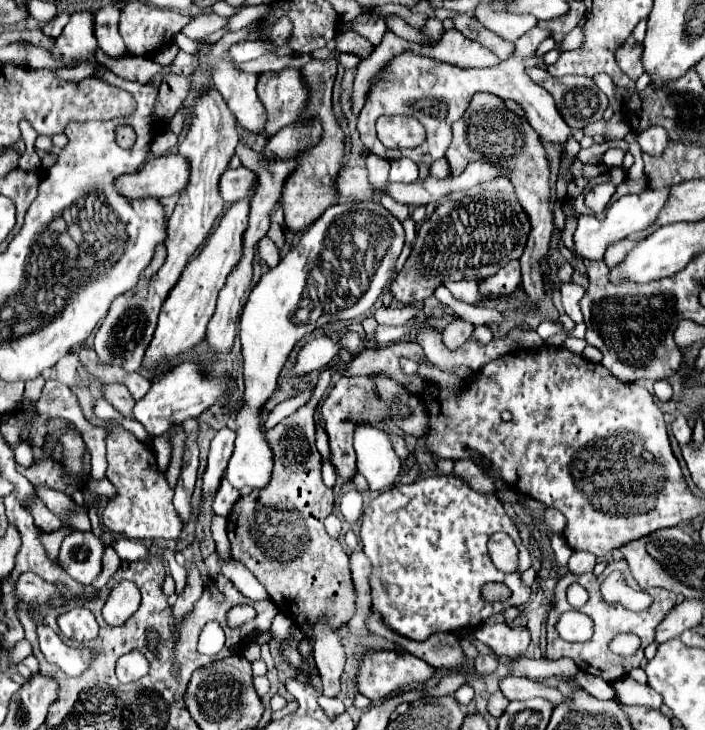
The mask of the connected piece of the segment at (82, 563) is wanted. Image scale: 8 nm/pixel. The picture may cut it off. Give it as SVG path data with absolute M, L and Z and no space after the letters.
M73 531L59 551L59 565L79 583L91 585L101 573L103 543L93 533Z

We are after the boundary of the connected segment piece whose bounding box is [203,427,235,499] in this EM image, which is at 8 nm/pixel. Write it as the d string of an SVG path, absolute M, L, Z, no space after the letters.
M223 427L211 441L209 451L209 465L203 473L203 499L213 497L221 485L221 479L225 477L227 463L235 449L235 431Z

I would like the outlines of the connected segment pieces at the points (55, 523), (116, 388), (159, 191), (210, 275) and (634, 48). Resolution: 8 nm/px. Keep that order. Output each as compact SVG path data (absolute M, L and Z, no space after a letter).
M37 499L37 501L29 503L29 511L31 511L33 519L35 519L35 525L37 525L41 531L51 533L51 531L61 529L61 521L59 521L59 517L57 517L57 515L53 515L53 513L45 507L45 503L43 503L43 501L39 501L39 499Z
M105 385L105 399L127 419L135 419L133 417L133 405L135 399L129 393L129 389L125 389L125 385Z
M181 153L155 157L143 165L137 175L121 177L117 189L125 197L169 197L181 195L189 183L191 165Z
M241 199L241 201L233 203L231 209L221 217L219 227L209 237L203 251L199 253L199 257L183 269L181 279L171 289L169 297L165 299L165 303L161 307L159 325L153 335L153 341L147 347L147 353L143 359L143 369L157 367L161 361L169 359L171 355L179 355L179 353L195 347L205 337L207 323L215 311L217 293L225 285L225 279L231 273L233 265L237 265L237 261L241 259L241 233L245 231L249 203L251 203L251 199Z
M629 37L619 49L615 51L615 61L619 65L619 69L633 81L637 81L643 75L641 69L641 45L637 45L633 41L633 37Z

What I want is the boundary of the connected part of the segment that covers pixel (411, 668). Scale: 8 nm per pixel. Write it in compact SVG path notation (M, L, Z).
M369 651L365 653L365 659L361 663L361 669L357 673L357 687L359 693L369 697L373 703L383 701L385 697L393 695L395 691L403 687L419 687L425 685L435 675L435 669L427 665L425 661L413 657L411 653L403 651Z

